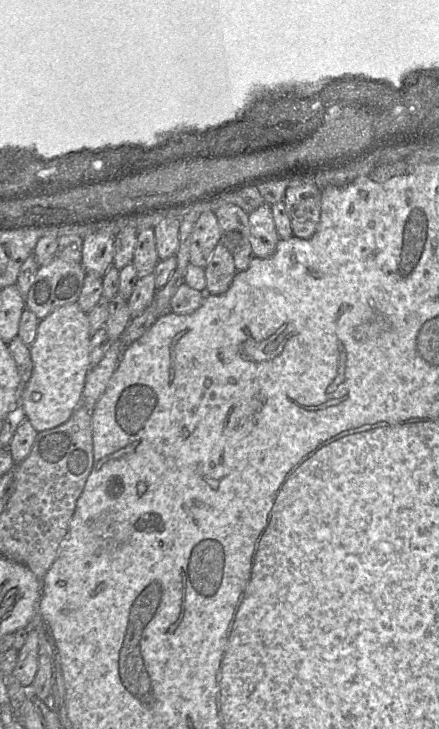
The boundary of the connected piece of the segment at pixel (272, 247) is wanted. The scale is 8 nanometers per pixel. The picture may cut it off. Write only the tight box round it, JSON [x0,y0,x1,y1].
[248,204,279,258]

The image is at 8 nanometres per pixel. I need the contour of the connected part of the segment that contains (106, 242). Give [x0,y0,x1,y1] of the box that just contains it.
[81,232,114,278]

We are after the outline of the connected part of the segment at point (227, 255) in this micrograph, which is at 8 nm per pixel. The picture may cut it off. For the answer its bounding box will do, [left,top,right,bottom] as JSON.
[204,243,237,295]

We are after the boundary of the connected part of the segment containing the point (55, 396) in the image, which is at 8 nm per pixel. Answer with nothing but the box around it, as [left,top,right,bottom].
[20,302,91,433]

